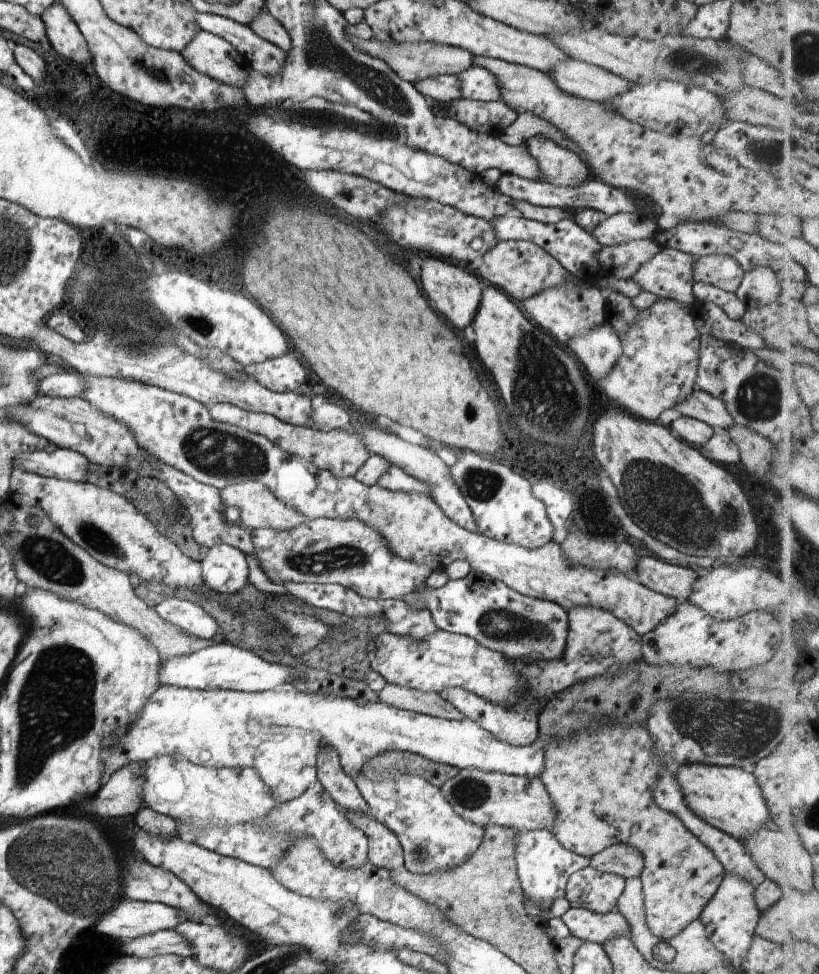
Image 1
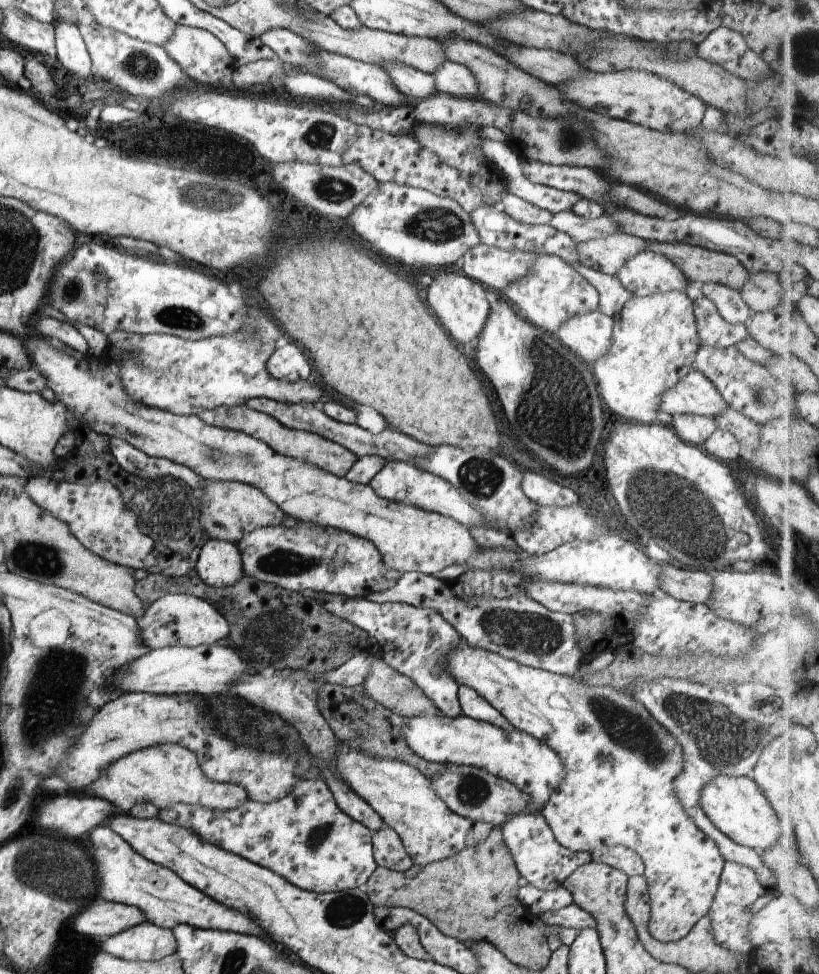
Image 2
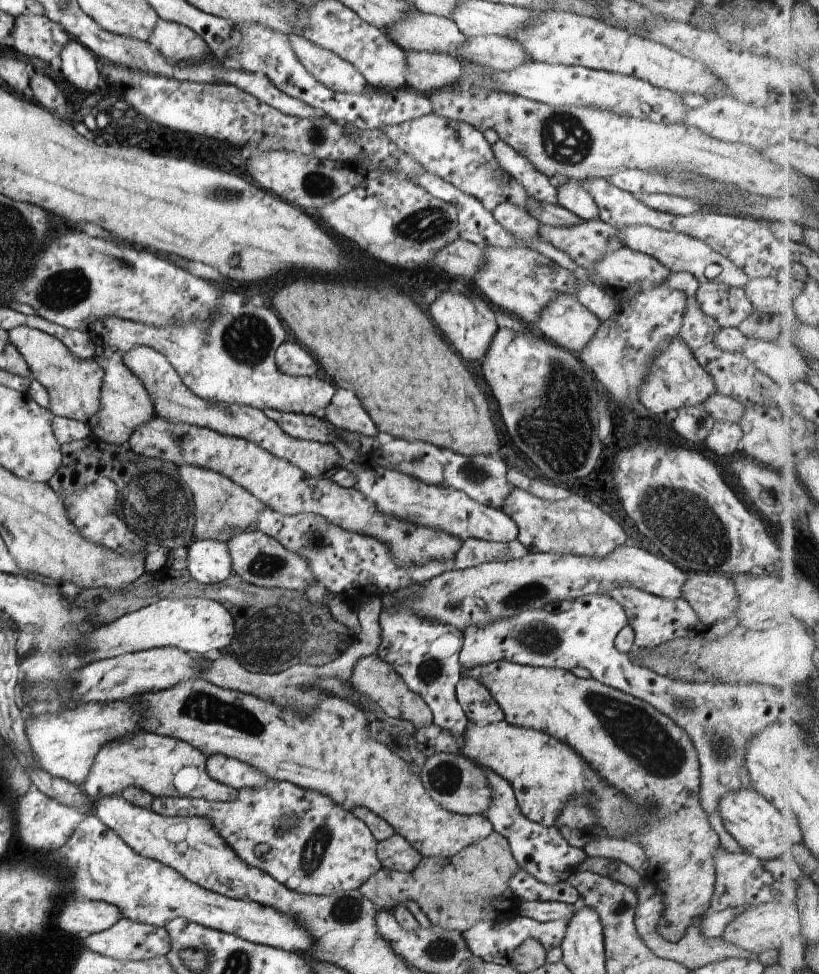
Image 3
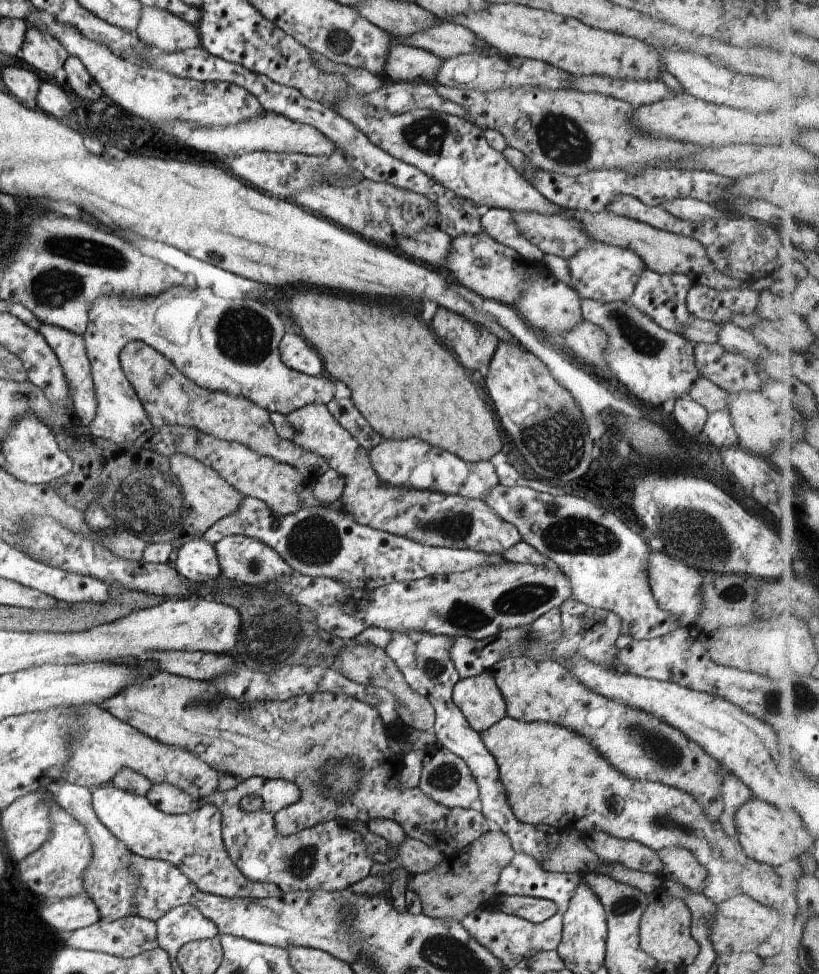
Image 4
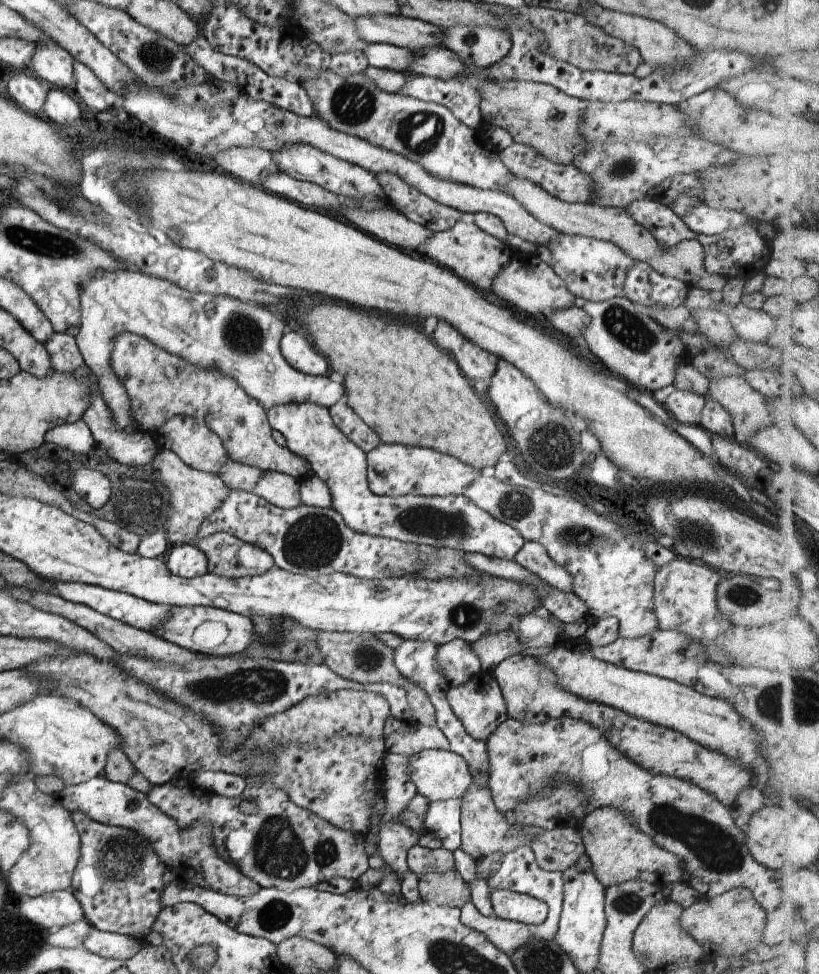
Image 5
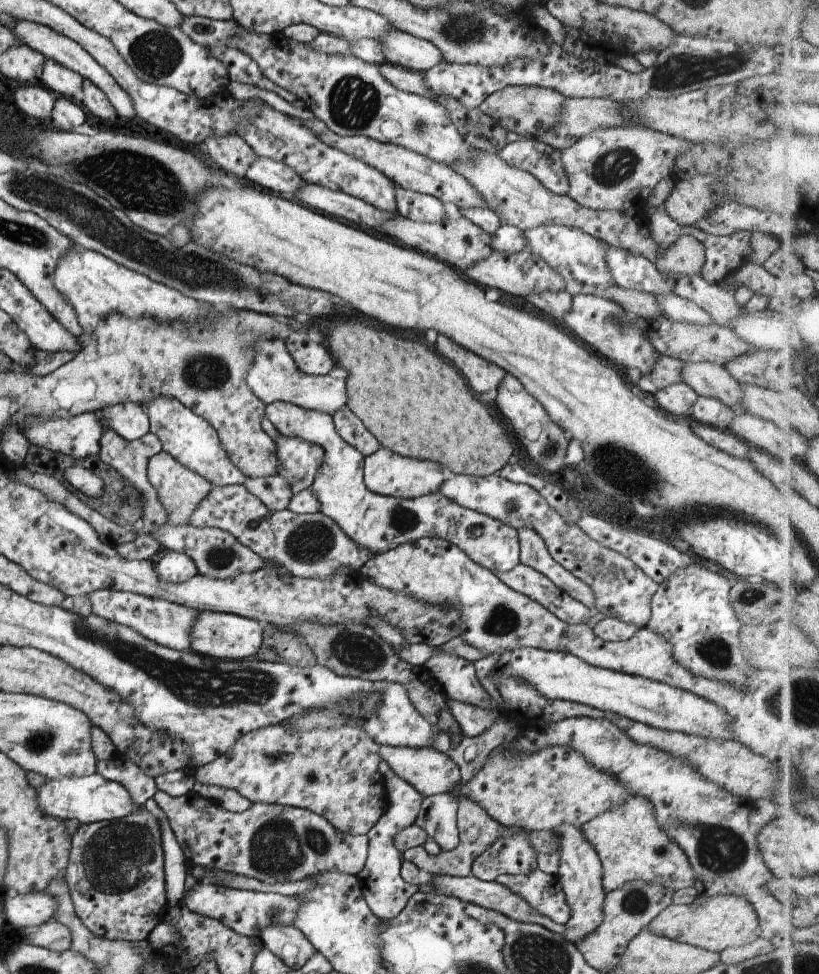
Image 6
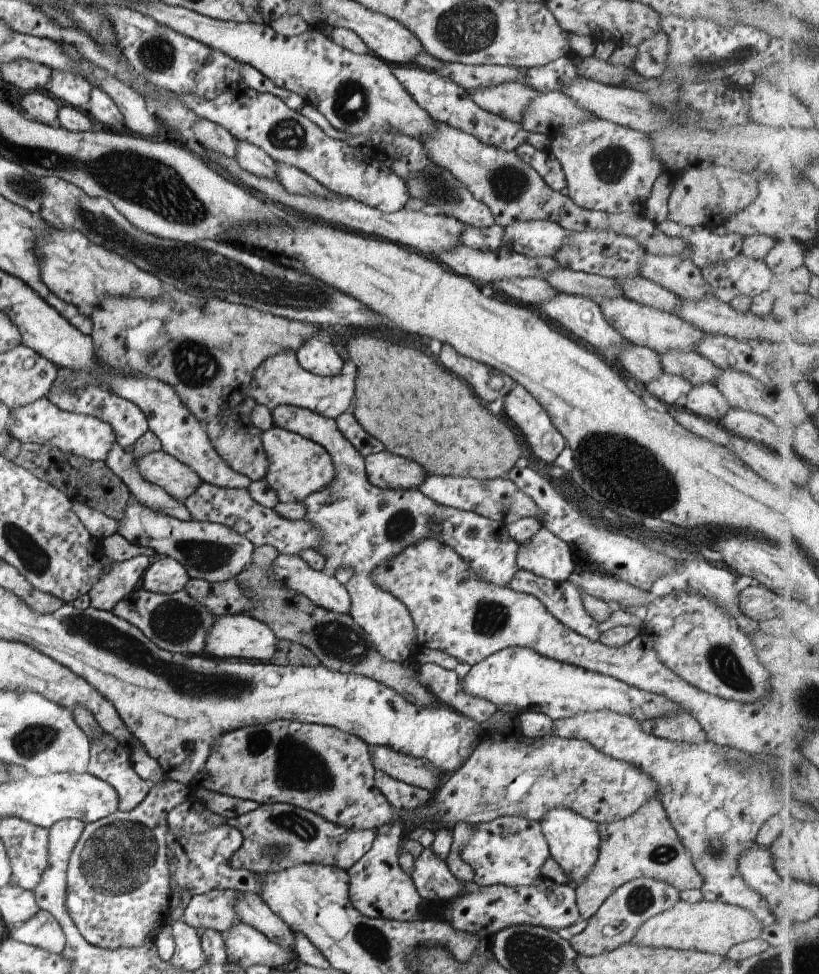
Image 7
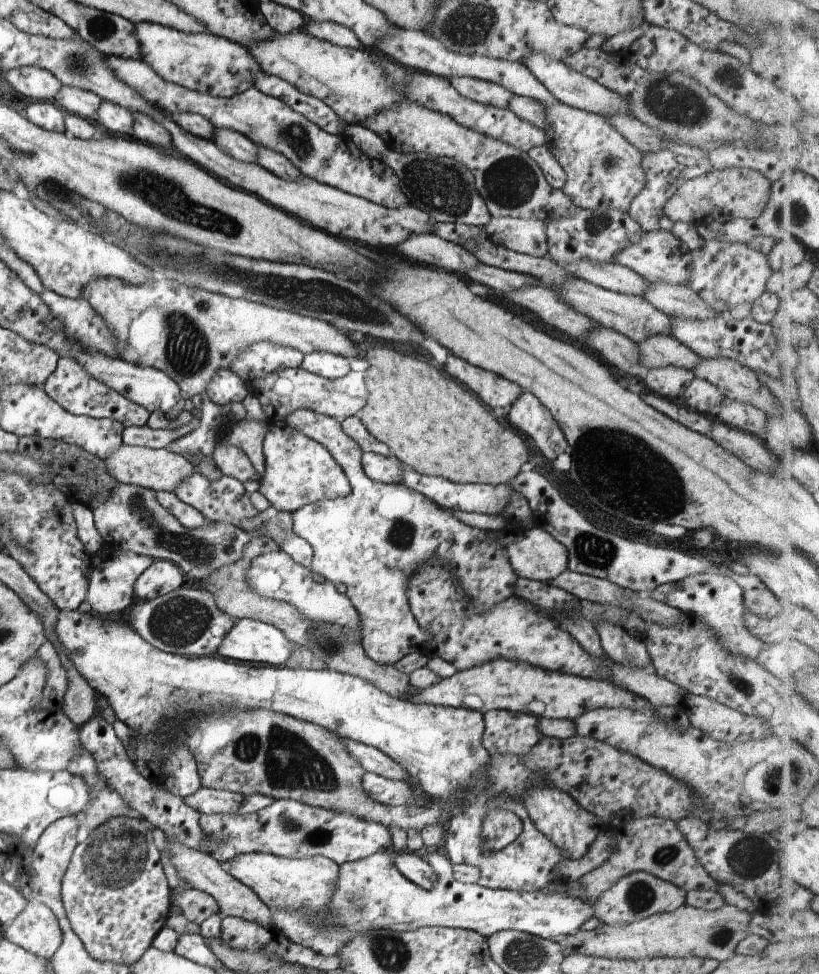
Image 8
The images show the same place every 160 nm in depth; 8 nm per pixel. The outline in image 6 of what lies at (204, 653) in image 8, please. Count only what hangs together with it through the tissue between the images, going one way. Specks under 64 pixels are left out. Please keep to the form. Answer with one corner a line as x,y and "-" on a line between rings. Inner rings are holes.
99,589
90,594
92,611
101,618
136,630
151,642
156,642
176,651
190,651
192,638
190,630
198,620
200,611
175,604
164,598
151,598
129,591
114,591
113,589

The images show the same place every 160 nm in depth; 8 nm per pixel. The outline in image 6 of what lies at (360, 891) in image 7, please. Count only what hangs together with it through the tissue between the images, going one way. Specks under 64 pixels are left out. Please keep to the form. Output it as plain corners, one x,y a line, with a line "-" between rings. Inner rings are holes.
386,762
379,765
382,782
387,792
387,808
384,815
368,832
369,852
362,871
356,876
359,879
363,899
374,916
387,921
400,915
414,894
419,892
419,885
408,884
402,879
401,865
403,855
394,846
394,838
398,832
408,828
413,823
422,828
428,837
438,844
442,852
454,850
459,844
457,827
458,797
455,792
436,794
424,797
408,782
398,778
390,770

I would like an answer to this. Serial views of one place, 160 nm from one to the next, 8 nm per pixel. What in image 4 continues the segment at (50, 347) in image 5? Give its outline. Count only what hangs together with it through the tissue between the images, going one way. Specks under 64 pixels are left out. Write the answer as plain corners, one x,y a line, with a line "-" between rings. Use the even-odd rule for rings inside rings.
43,323
38,331
44,336
46,343
56,354
58,364
60,364
60,368
64,372
64,378
68,382
68,390
70,390
71,400
75,407
76,422
89,427
96,418
98,402
96,401
96,390
92,379
90,362
86,354
86,346
84,346
84,338
82,338
82,335
66,332
66,330
58,328
58,326

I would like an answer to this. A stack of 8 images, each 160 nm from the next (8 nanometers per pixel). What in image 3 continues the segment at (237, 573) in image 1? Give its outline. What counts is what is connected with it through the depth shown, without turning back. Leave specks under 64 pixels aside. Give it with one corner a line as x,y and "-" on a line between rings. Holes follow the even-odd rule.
195,539
187,549
187,568
198,582
219,583
234,574
227,541

